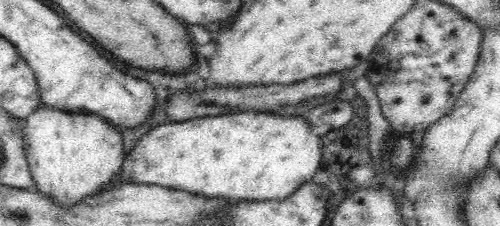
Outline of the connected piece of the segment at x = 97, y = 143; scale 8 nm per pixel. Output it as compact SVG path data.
M42 105L26 117L23 136L36 192L47 195L60 208L71 208L84 198L122 183L123 135L96 115L68 113Z

